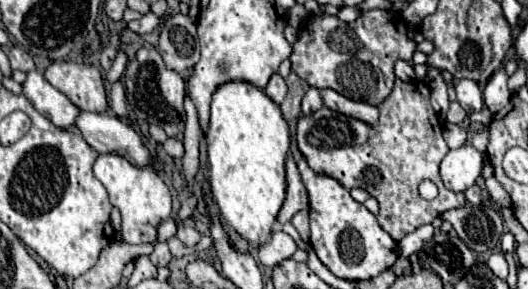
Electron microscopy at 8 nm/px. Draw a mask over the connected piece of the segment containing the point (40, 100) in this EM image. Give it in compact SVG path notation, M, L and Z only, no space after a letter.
M29 71L23 87L23 95L33 103L33 107L47 117L57 127L71 127L79 109L51 83L43 79L39 71Z

